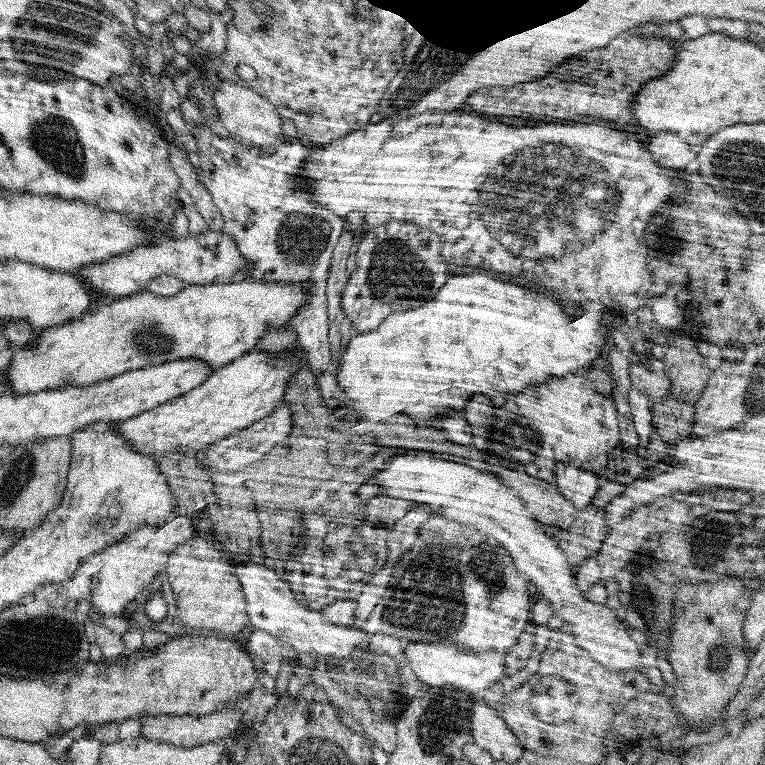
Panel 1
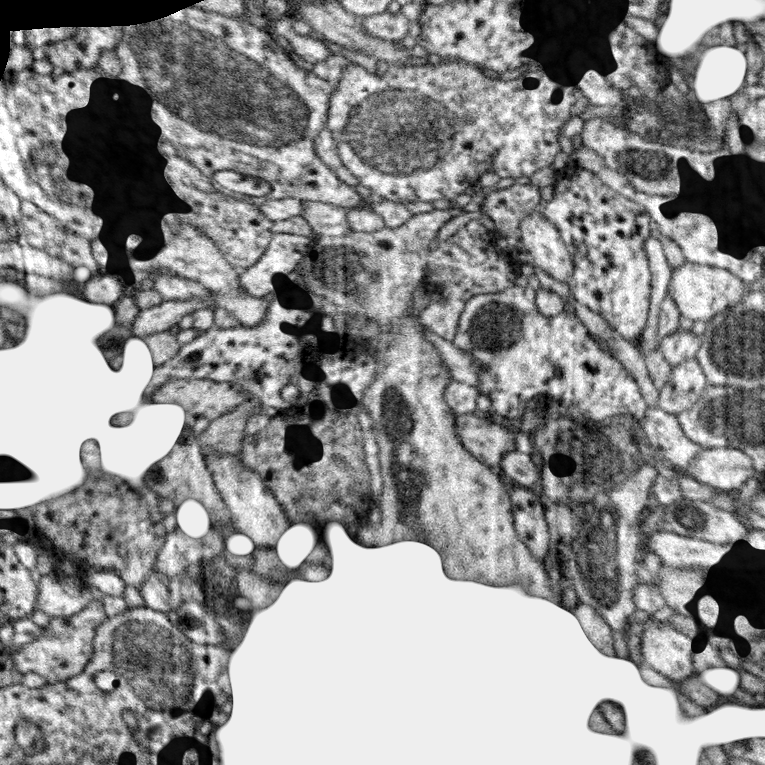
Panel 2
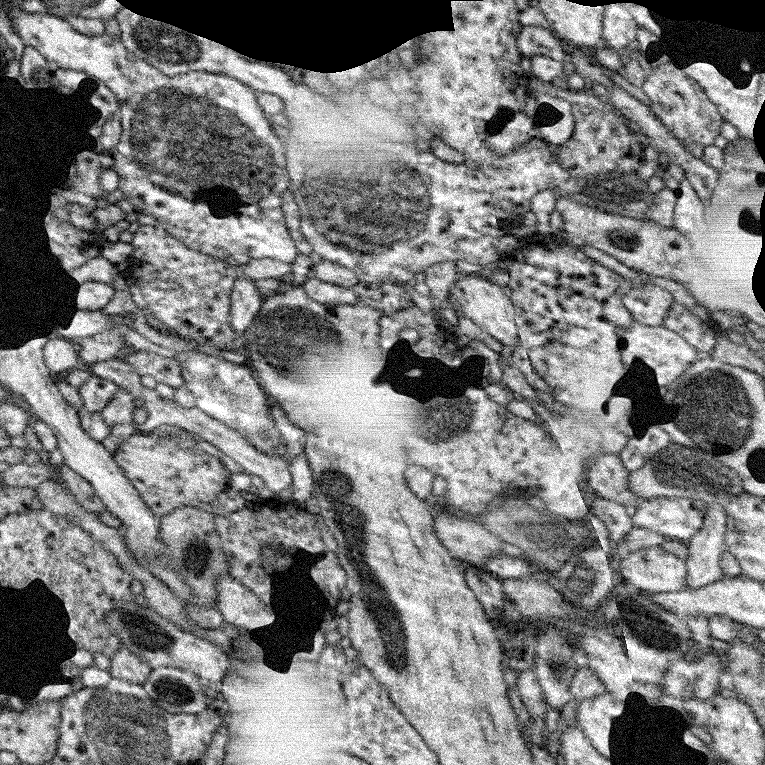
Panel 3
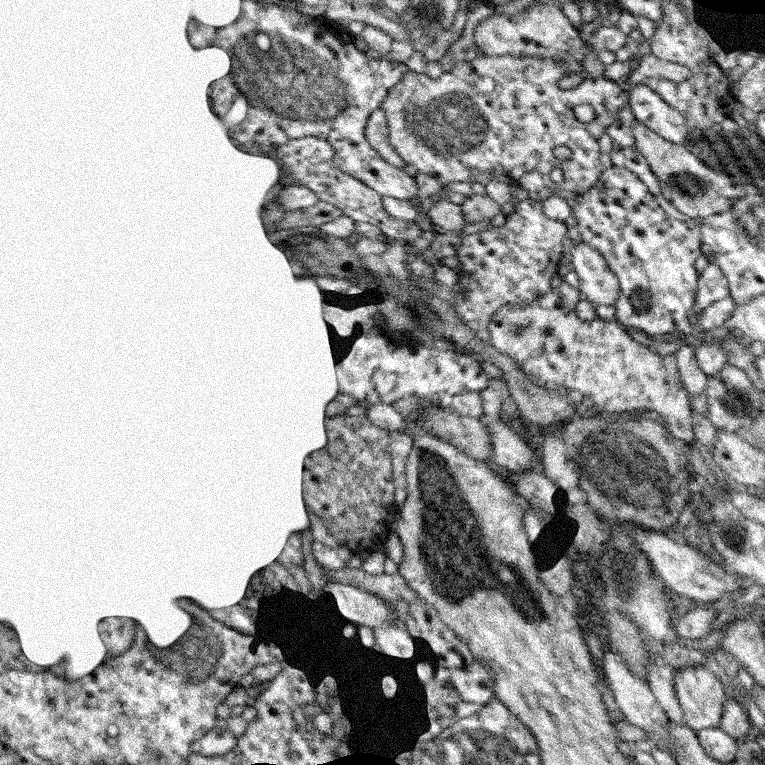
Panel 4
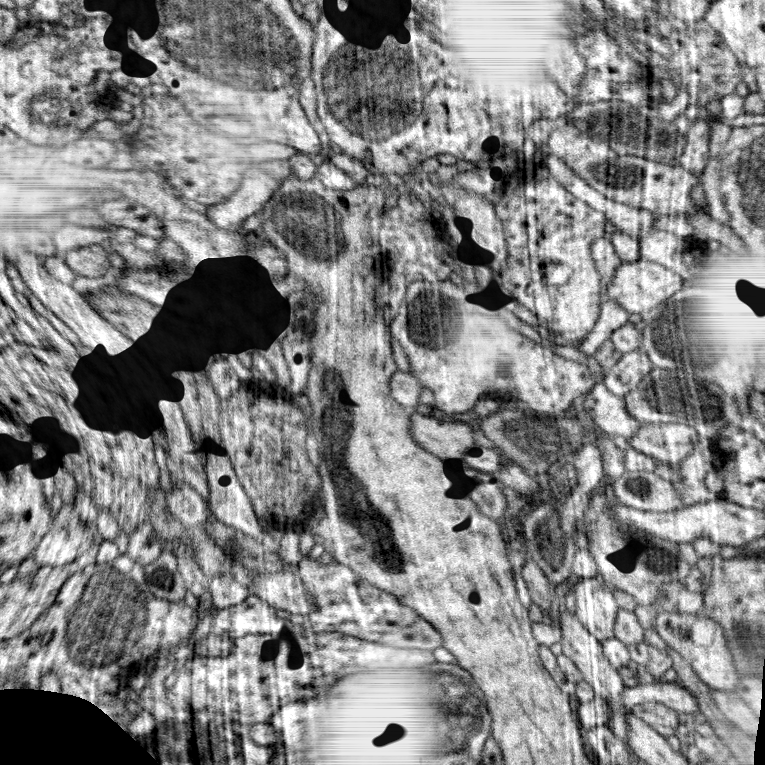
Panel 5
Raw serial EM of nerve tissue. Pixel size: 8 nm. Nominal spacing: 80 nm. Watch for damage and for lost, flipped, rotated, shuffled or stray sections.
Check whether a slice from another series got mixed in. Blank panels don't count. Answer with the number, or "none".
1

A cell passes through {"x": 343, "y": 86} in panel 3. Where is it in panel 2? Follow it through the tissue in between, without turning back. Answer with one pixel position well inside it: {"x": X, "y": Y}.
{"x": 365, "y": 0}

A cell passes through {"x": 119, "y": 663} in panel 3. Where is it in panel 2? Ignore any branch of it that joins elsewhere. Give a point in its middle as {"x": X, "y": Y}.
{"x": 161, "y": 592}

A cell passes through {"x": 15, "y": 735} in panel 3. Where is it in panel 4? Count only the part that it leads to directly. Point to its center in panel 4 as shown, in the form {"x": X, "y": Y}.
{"x": 104, "y": 629}

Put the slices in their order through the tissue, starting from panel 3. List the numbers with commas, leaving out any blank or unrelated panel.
3, 5, 2, 4

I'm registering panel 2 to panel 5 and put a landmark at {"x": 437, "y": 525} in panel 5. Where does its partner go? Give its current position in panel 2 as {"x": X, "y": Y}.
{"x": 478, "y": 548}

